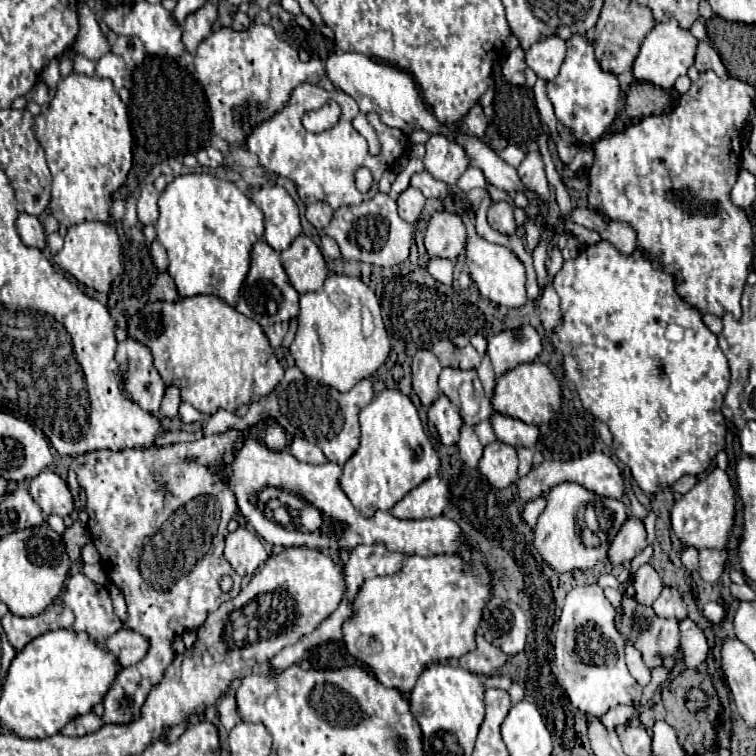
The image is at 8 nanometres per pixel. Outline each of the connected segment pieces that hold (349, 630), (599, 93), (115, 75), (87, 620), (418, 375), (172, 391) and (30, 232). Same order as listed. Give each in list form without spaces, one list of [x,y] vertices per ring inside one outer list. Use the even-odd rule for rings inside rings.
[[[472,546],[472,562],[466,562],[460,554],[440,554],[430,558],[408,556],[402,570],[392,576],[376,576],[366,580],[354,598],[356,618],[344,624],[344,642],[348,652],[370,666],[376,678],[390,688],[410,692],[430,662],[444,662],[460,658],[476,648],[476,628],[482,620],[482,610],[492,596],[492,570],[484,562],[484,554]]]
[[[572,36],[566,42],[568,52],[560,74],[546,82],[548,98],[554,106],[554,114],[562,126],[566,126],[580,146],[592,146],[606,128],[614,122],[620,104],[620,78],[618,74],[600,68],[594,56],[594,42],[586,36]]]
[[[108,52],[104,54],[98,64],[96,64],[96,76],[100,78],[108,78],[114,82],[114,88],[120,90],[126,82],[126,64],[124,60],[120,60],[120,56]]]
[[[82,572],[68,578],[62,600],[76,616],[74,630],[88,632],[98,642],[104,642],[124,626],[112,610],[108,590],[100,584],[94,584]]]
[[[418,350],[412,360],[412,386],[424,406],[430,406],[438,398],[440,362],[430,350]]]
[[[170,386],[164,394],[164,400],[162,400],[162,406],[160,406],[160,414],[166,416],[166,418],[174,418],[178,416],[178,406],[180,406],[180,390],[176,386]]]
[[[20,212],[16,218],[16,230],[26,246],[36,246],[40,250],[46,246],[46,232],[36,216]]]

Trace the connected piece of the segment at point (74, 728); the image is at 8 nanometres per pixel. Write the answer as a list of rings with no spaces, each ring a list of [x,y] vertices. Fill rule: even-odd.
[[[90,712],[90,714],[86,714],[86,716],[78,716],[78,718],[74,718],[72,722],[68,722],[68,724],[62,728],[62,734],[64,734],[64,736],[84,736],[84,734],[96,732],[102,724],[104,724],[104,720],[102,720],[100,716],[96,716],[94,712]]]

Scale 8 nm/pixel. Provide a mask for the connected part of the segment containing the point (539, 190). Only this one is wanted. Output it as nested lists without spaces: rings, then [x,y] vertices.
[[[530,148],[528,150],[528,156],[518,166],[518,176],[520,176],[520,180],[522,180],[526,190],[536,192],[536,196],[542,202],[550,200],[550,188],[548,188],[548,182],[546,182],[544,162],[542,162],[542,156],[540,156],[538,148]]]

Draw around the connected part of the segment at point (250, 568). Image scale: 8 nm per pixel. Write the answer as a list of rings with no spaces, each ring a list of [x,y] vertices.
[[[240,526],[226,536],[224,558],[242,578],[250,578],[258,570],[258,566],[268,560],[268,552],[250,528]]]

